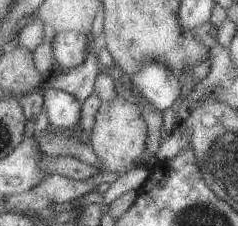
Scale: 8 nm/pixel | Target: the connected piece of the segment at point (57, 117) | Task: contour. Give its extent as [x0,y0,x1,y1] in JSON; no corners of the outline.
[41,89,81,128]

